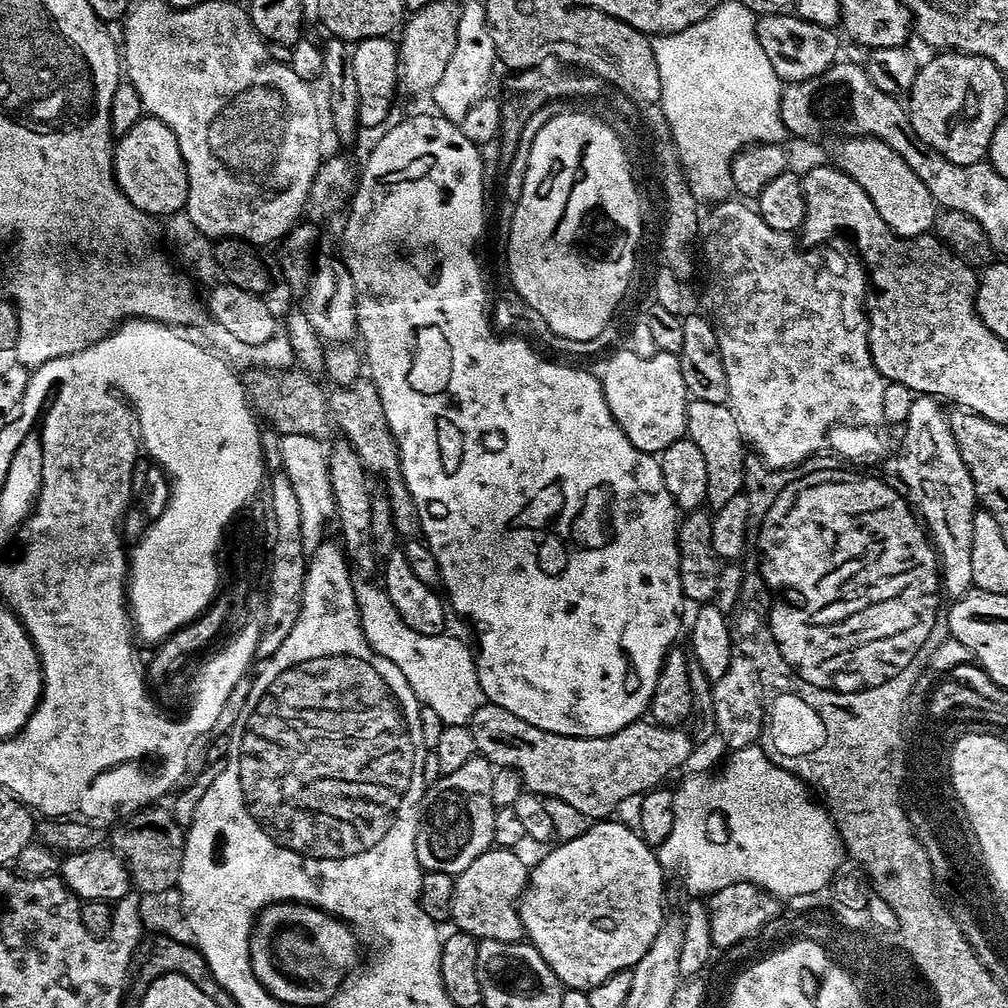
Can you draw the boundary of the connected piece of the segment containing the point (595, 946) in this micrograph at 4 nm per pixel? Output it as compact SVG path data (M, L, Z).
M616 818L593 823L586 830L586 834L582 834L573 840L557 843L555 846L557 848L549 847L547 849L549 852L536 865L534 863L531 865L528 886L520 898L520 917L522 918L525 937L538 949L542 958L546 958L550 970L554 970L554 974L565 989L583 988L587 990L598 986L598 982L606 982L606 978L610 978L610 974L631 970L642 958L642 954L646 954L646 950L650 950L650 942L654 942L658 930L666 919L666 913L664 913L664 876L666 876L666 869L661 866L659 858L656 857L653 845L645 842L635 827L622 824Z

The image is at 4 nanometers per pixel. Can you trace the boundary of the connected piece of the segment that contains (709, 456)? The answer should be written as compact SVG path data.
M689 399L686 422L688 423L687 439L692 440L694 446L698 446L698 450L702 450L702 458L706 458L707 507L715 510L726 506L726 502L730 502L730 498L741 495L744 491L746 441L740 432L736 415L728 404Z

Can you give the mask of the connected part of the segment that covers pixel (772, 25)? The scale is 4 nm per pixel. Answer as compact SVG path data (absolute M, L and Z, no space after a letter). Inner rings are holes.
M772 12L769 16L761 15L756 21L756 33L781 82L797 84L814 78L837 63L839 57L836 55L840 52L840 40L833 29L814 26L814 22L806 22L795 14L787 16L784 12Z

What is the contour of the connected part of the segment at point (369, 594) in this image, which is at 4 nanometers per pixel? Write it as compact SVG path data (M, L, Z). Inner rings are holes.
M360 583L354 588L356 606L360 609L360 629L364 631L364 637L370 642L370 646L374 649L383 646L379 649L382 658L390 658L390 662L394 662L394 666L402 670L406 682L410 682L410 690L414 690L421 705L436 711L444 725L468 724L473 714L486 702L484 691L478 682L473 649L468 649L456 636L431 636L418 634L418 630L410 630L398 610L394 610L394 602L390 602L379 583Z

